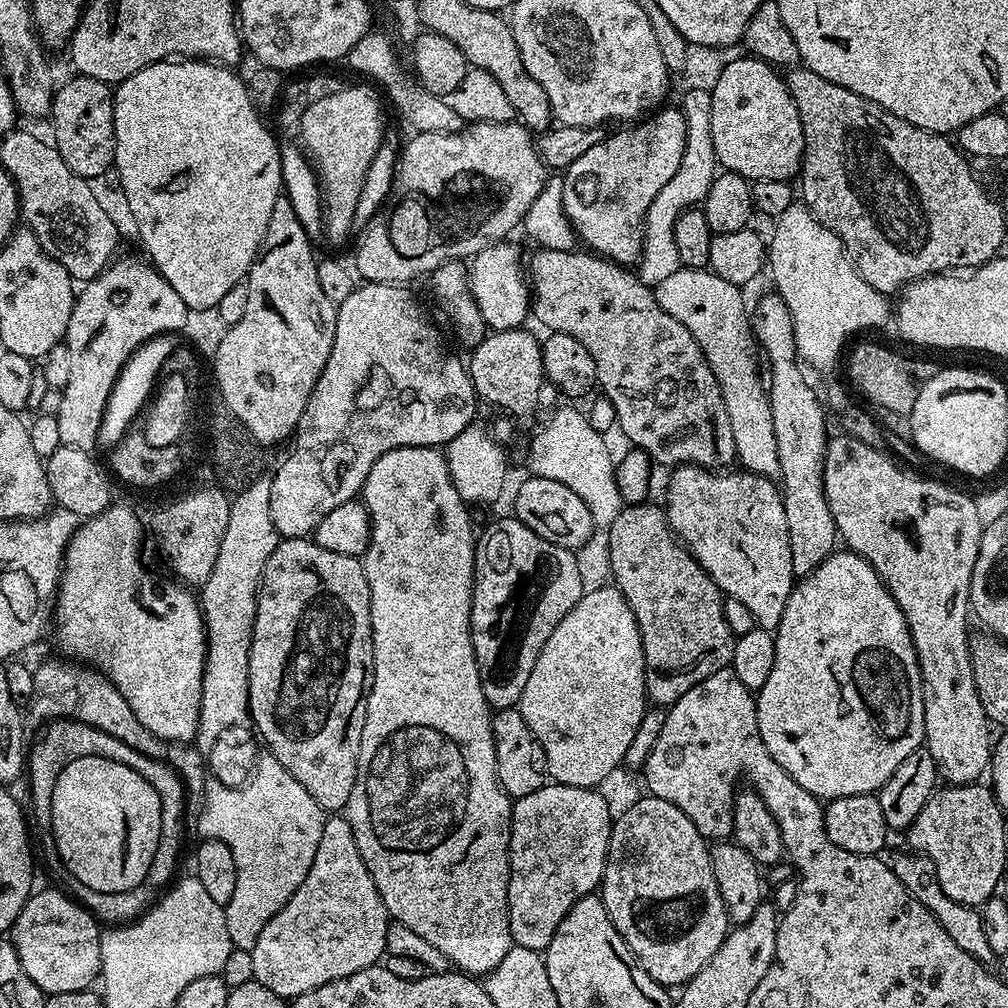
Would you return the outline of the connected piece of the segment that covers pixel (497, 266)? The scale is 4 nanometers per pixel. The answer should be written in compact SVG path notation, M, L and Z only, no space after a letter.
M512 242L491 244L471 257L468 268L468 290L482 310L485 325L492 332L519 329L530 316L530 288L526 283L526 268L520 264L520 252Z

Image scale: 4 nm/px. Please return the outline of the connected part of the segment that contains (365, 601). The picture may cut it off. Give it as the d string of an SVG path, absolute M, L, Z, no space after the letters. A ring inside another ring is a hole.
M312 538L281 539L266 562L256 598L248 715L251 723L256 723L255 731L263 747L268 747L265 749L271 756L306 786L306 794L328 814L343 813L350 802L350 790L354 790L373 666L370 586L361 557L334 554L334 550L318 546Z

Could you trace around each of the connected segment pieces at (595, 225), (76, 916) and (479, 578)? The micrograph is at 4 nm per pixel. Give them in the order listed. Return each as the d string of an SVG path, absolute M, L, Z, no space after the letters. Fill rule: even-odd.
M661 107L643 122L621 127L624 128L621 132L613 131L602 142L590 146L578 162L563 169L562 206L579 243L614 264L637 263L650 202L658 198L658 190L674 178L682 163L686 118L679 107L668 107Z
M60 890L33 891L10 929L22 970L45 994L86 990L100 976L101 925L95 916L72 896Z
M515 518L496 520L484 533L479 533L472 575L472 645L489 708L499 710L519 705L522 690L526 690L526 678L530 678L546 638L554 634L554 626L574 610L584 594L575 551L546 542L546 538L534 534L534 530Z

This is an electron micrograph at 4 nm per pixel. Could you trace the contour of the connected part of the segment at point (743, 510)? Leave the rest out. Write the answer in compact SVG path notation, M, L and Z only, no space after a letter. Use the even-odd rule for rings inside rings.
M696 464L673 467L672 477L666 480L668 526L696 563L720 587L721 593L729 601L737 600L756 619L753 620L755 627L775 633L794 587L784 497L771 479L747 470L732 471L700 468Z

